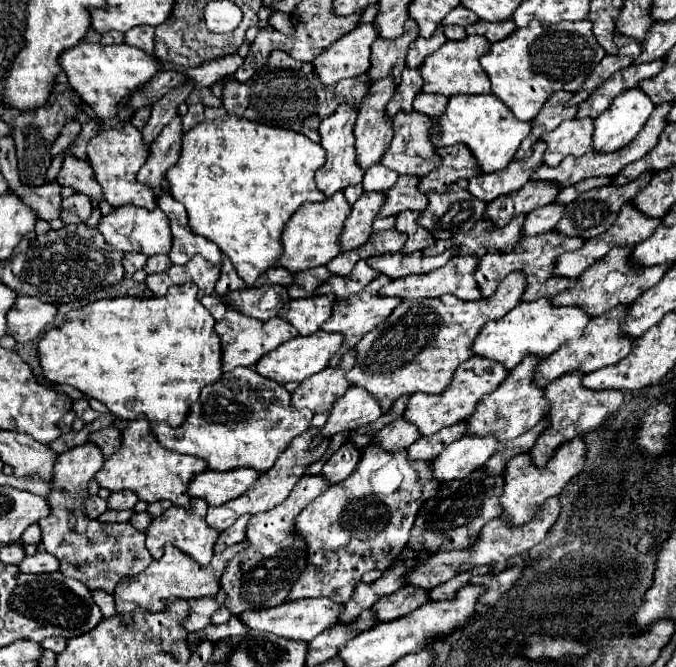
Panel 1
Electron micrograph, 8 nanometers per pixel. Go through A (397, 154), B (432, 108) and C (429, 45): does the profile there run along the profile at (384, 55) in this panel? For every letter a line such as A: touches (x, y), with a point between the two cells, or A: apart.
A: apart
B: apart
C: touches (407, 50)

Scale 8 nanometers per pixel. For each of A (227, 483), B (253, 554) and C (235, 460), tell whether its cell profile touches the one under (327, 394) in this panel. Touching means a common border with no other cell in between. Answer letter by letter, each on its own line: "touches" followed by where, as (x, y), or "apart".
A: apart
B: apart
C: touches (298, 407)

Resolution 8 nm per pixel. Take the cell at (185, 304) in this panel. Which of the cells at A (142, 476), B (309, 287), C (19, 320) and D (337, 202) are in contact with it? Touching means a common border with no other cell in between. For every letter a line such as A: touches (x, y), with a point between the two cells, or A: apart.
A: touches (138, 417)
B: apart
C: touches (44, 331)
D: apart

